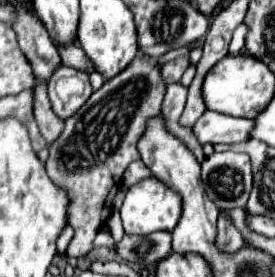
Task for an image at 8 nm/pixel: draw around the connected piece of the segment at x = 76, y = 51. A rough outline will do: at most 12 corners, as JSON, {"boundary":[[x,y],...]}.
{"boundary":[[79,45],[56,46],[65,66],[94,71],[93,63]]}

